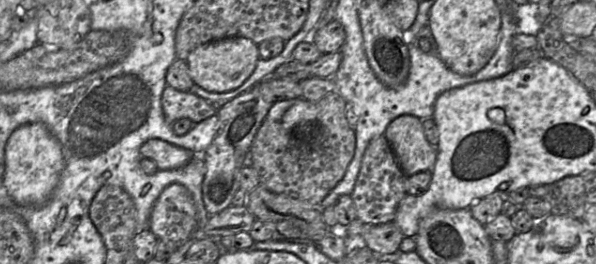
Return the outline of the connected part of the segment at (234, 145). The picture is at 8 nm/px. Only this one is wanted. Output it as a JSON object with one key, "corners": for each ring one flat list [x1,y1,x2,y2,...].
{"corners":[[258,85,233,98,222,106,217,106,219,129,209,147,203,153,206,172,202,182,202,198,209,215,215,215,227,209,239,187,239,173,244,167,243,161,249,152,254,138,266,119,273,103,266,101]]}

